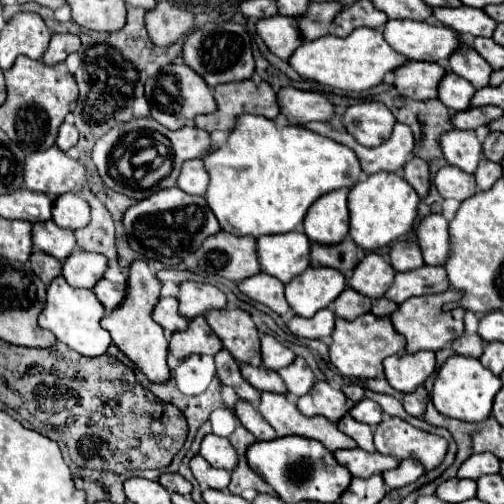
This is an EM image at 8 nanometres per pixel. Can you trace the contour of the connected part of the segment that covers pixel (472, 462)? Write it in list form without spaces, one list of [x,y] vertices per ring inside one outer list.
[[[470,455],[458,469],[458,477],[466,479],[478,479],[488,473],[498,473],[500,471],[500,459],[496,455]]]

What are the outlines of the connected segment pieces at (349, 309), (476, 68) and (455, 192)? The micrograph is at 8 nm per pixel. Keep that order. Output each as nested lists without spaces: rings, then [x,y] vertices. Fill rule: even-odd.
[[[344,289],[340,293],[340,297],[334,301],[334,313],[336,317],[342,317],[342,319],[356,319],[358,315],[364,315],[372,309],[372,299],[368,299],[366,295],[360,295],[356,293],[354,289]]]
[[[468,47],[468,51],[460,51],[460,55],[452,55],[452,59],[448,59],[448,67],[456,75],[468,79],[476,89],[488,85],[492,71],[492,67],[472,47]]]
[[[446,165],[436,173],[434,185],[438,187],[444,199],[458,199],[458,201],[464,201],[476,195],[478,191],[474,175],[468,175],[466,171],[460,171],[458,167],[452,165]]]

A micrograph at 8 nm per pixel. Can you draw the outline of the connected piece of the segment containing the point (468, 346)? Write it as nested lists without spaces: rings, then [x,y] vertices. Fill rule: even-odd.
[[[464,333],[456,341],[452,341],[452,351],[458,353],[458,355],[466,355],[466,357],[478,359],[482,355],[482,351],[484,351],[484,341],[476,333],[474,335]]]

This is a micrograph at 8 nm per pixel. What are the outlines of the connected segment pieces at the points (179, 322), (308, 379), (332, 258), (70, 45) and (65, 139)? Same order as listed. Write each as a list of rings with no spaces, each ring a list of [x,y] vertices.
[[[160,297],[152,311],[152,317],[158,325],[162,325],[166,337],[170,337],[174,331],[182,331],[184,327],[188,327],[188,319],[178,313],[178,301],[174,297]]]
[[[296,357],[294,363],[280,369],[278,373],[284,379],[284,385],[288,387],[288,393],[296,395],[296,397],[306,395],[312,389],[314,381],[316,381],[314,373],[310,371],[310,367],[306,365],[306,361],[302,357]]]
[[[346,237],[342,243],[338,245],[318,245],[312,243],[312,257],[310,257],[310,265],[312,267],[332,267],[336,271],[352,271],[356,267],[356,263],[360,263],[358,257],[358,247],[356,243],[352,243],[350,237]]]
[[[54,33],[52,39],[50,39],[50,45],[44,53],[44,63],[46,65],[56,65],[56,63],[64,61],[68,53],[78,51],[78,49],[80,49],[80,37],[78,35]]]
[[[64,121],[60,125],[60,131],[58,131],[58,137],[56,137],[56,145],[62,149],[62,151],[68,151],[70,147],[74,147],[78,143],[78,131],[72,123]]]

